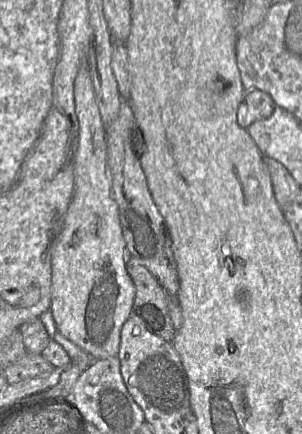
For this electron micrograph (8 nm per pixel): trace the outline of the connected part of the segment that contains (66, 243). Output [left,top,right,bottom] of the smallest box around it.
[50,63,135,360]

